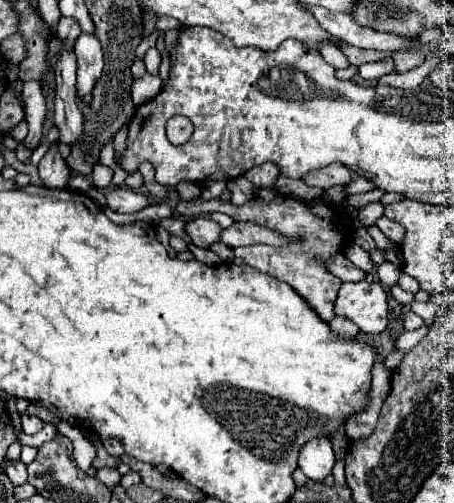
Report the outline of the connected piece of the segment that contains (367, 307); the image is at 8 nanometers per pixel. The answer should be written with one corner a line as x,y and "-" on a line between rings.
376,281
342,283
334,311
354,321
364,333
382,333
388,327
388,295

